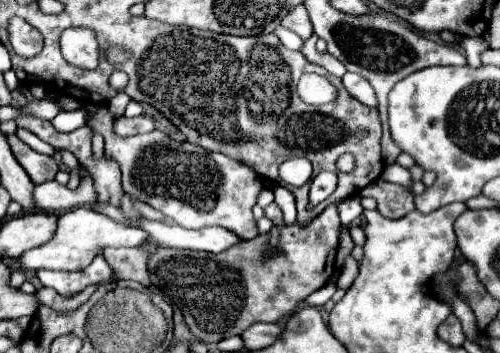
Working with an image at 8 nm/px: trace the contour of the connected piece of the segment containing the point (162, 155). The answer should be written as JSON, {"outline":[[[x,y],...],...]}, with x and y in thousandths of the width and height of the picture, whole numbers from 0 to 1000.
{"outline":[[[204,300],[176,354],[186,354],[212,397],[208,442],[240,465],[252,550],[320,595],[364,646],[444,640],[484,680],[504,680],[516,663],[504,584],[528,516],[492,465],[376,402],[348,402],[320,368],[244,391],[224,368],[226,343],[216,306]]]}

